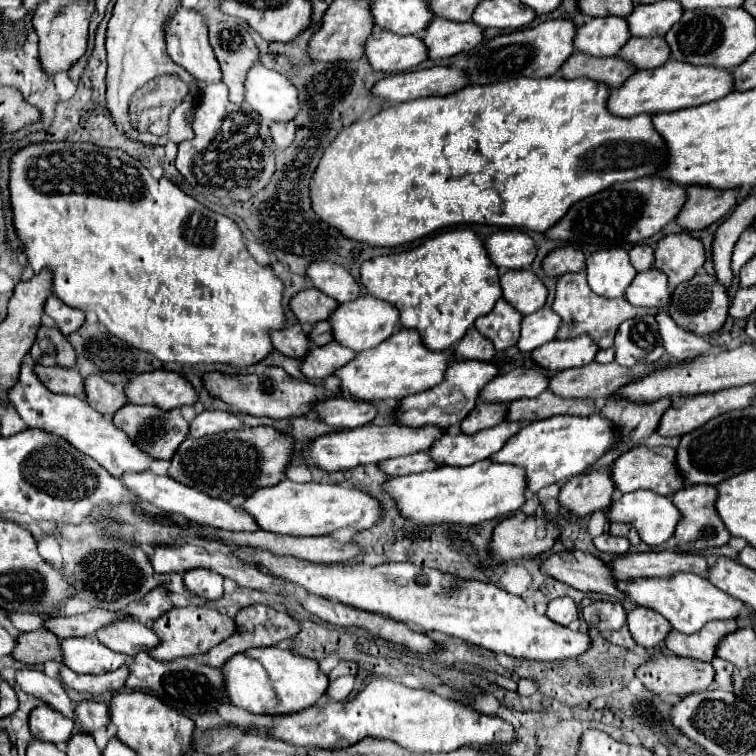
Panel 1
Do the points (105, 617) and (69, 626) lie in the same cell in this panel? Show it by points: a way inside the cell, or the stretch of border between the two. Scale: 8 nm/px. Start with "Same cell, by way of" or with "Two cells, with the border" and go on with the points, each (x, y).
Same cell, by way of (87, 624)

